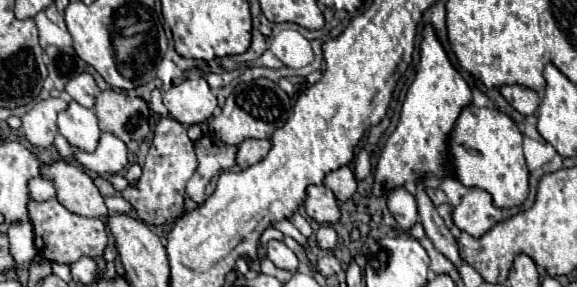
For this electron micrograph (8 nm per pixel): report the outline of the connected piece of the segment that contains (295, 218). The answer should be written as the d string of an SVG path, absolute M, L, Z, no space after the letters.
M295 213L292 217L289 218L289 221L305 235L305 237L311 237L313 235L313 229L309 225L309 221L301 215L301 213Z

